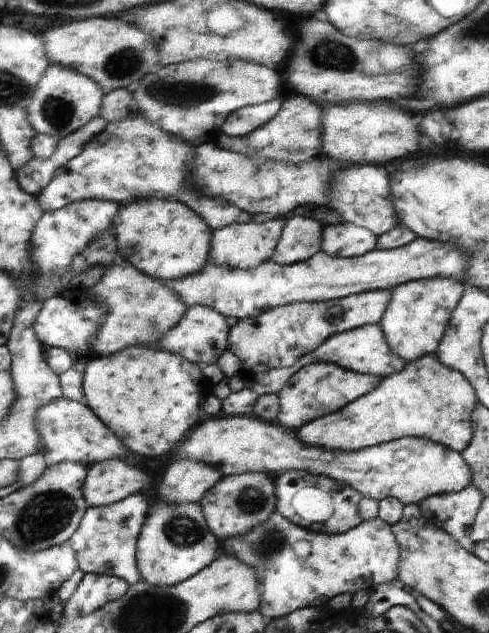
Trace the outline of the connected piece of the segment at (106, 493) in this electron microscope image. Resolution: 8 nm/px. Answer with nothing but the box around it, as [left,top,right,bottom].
[85,459,149,507]

